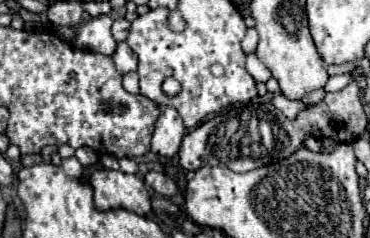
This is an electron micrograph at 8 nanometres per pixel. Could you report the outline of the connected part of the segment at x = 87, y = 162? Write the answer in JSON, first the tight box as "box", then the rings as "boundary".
{"box":[75,146,99,167],"boundary":[[[87,146],[78,148],[75,152],[75,156],[78,156],[78,160],[84,167],[92,166],[99,161],[99,155],[97,152],[88,148]]]}

